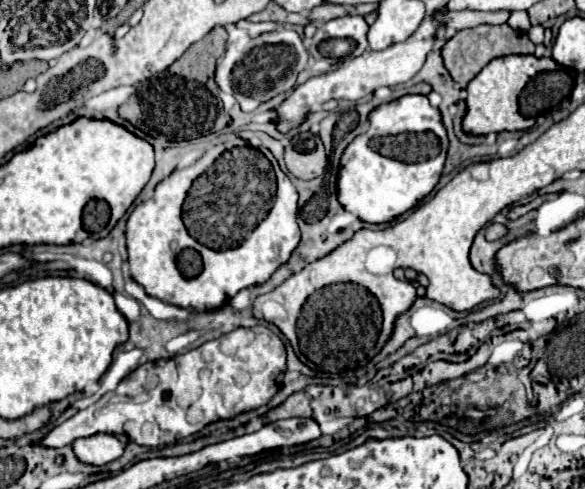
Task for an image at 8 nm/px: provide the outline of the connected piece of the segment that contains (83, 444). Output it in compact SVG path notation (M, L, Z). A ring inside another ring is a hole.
M96 433L92 437L76 439L72 443L74 453L80 461L92 465L104 465L118 459L124 451L124 445L110 433Z

